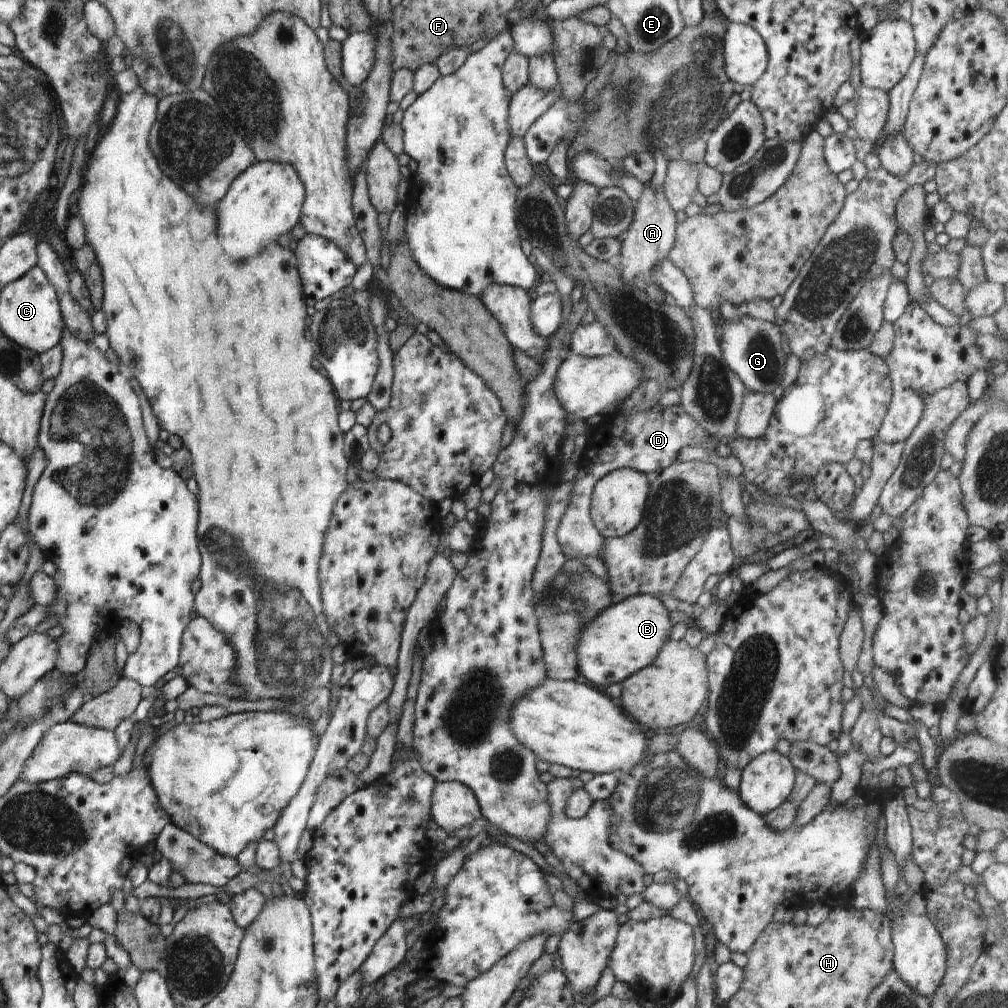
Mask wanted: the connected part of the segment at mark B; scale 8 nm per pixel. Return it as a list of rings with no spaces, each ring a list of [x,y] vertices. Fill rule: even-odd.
[[[634,595],[613,603],[582,631],[576,647],[580,679],[607,688],[618,684],[641,668],[650,666],[670,638],[673,624],[669,610],[655,595]]]

